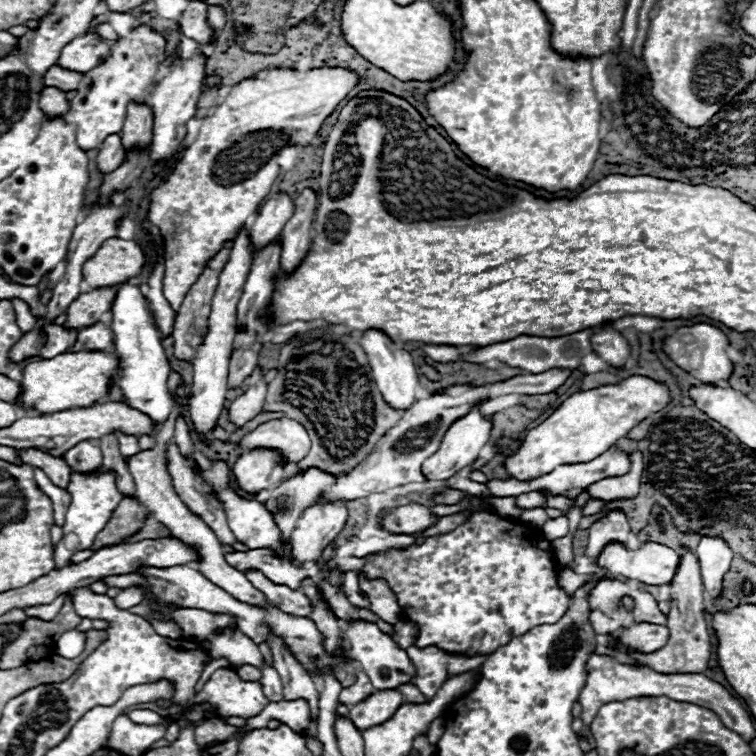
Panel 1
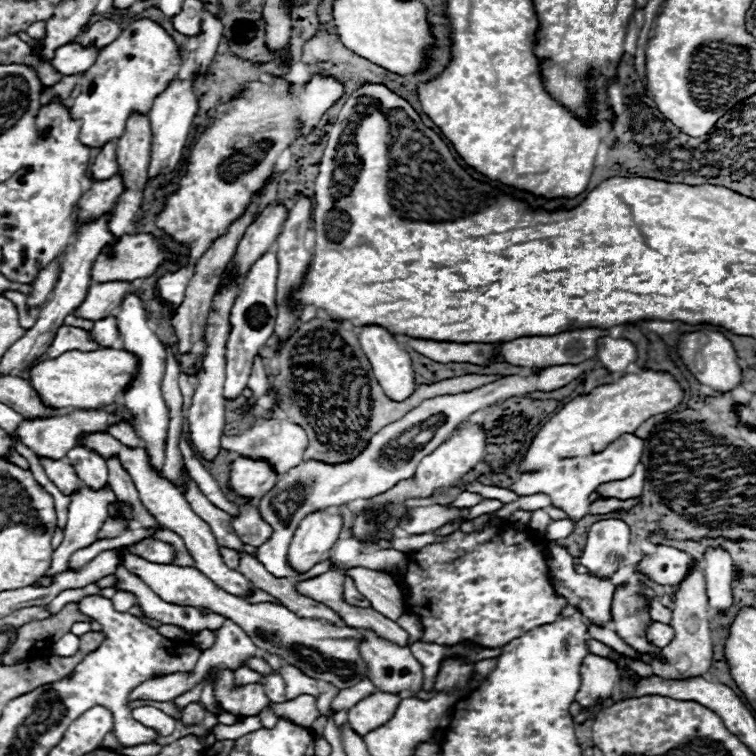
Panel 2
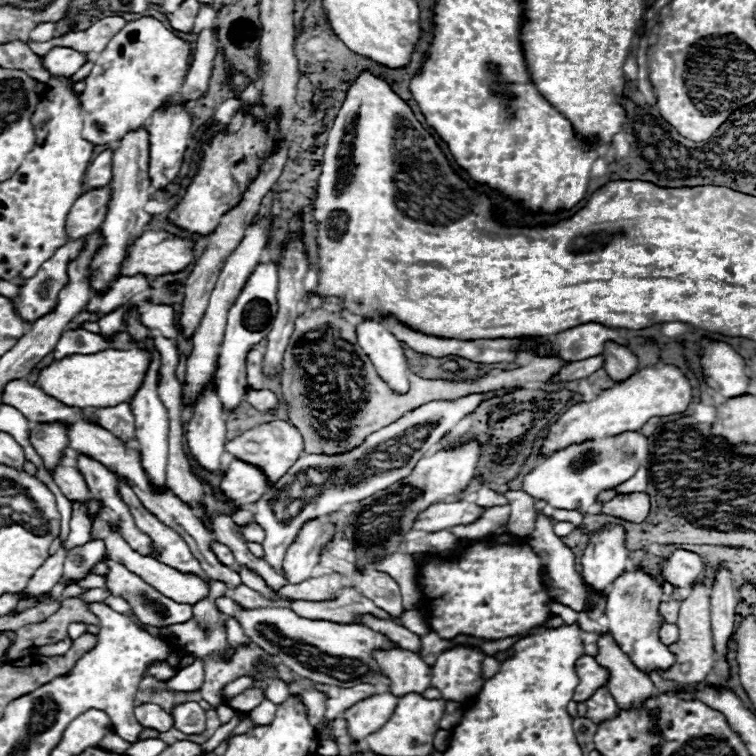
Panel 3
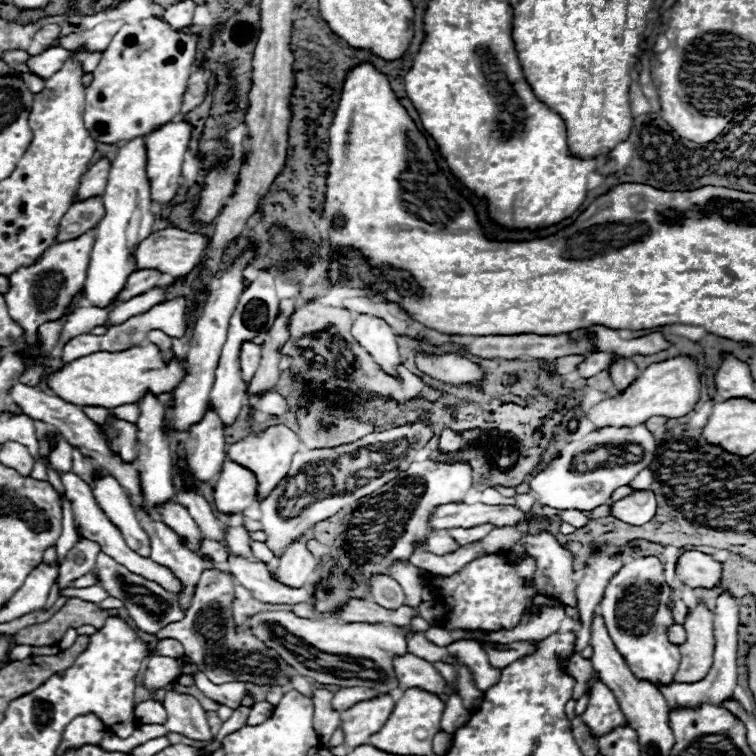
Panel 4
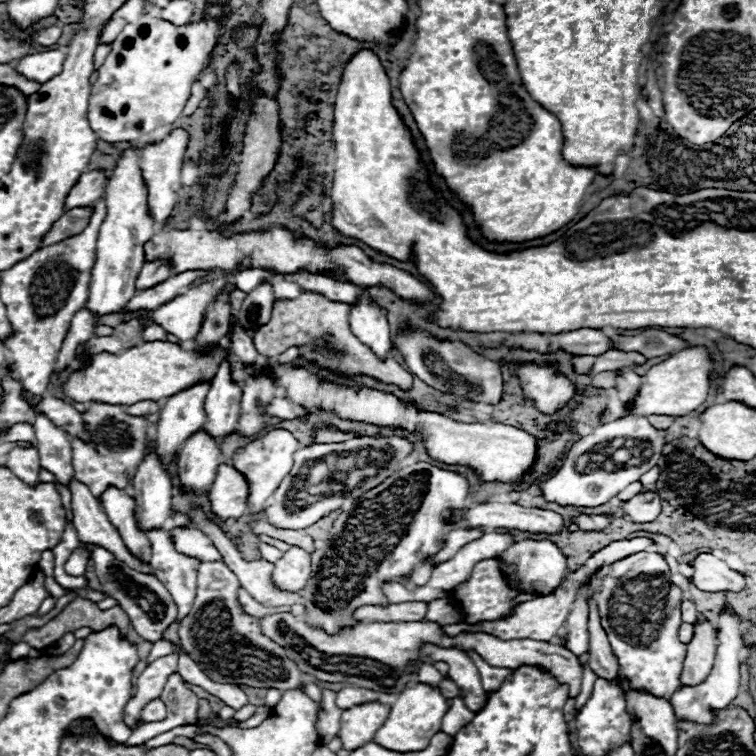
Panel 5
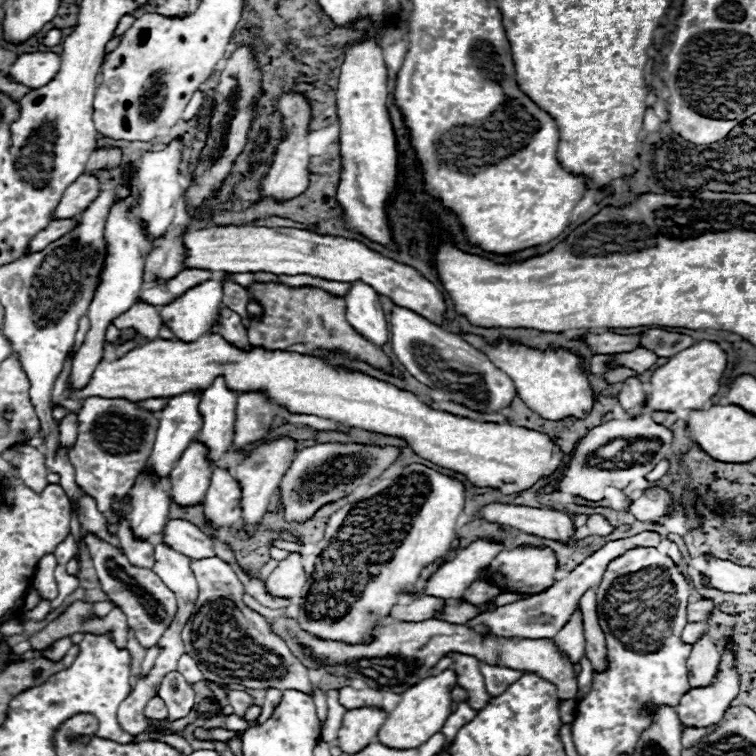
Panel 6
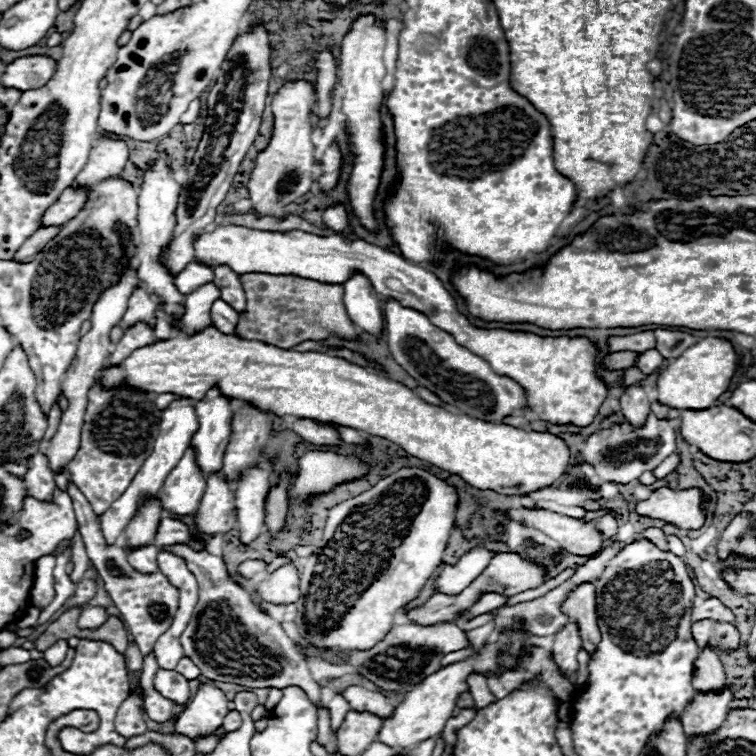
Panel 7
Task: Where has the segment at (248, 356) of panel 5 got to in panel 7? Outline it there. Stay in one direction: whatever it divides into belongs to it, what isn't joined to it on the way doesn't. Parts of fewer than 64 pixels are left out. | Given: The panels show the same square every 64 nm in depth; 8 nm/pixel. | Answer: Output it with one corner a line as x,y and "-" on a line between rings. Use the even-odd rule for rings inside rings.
216,300
212,304
212,322
214,322
214,328
224,332
226,336
238,336
236,334
238,318
240,318
240,314
232,306
228,306
224,300

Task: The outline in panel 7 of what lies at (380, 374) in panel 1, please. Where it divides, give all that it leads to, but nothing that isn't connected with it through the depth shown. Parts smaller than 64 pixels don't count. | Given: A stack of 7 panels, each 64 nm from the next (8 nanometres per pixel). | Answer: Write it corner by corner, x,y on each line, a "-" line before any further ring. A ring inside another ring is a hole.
354,274
344,282
344,306
350,322
362,332
380,338
384,330
382,302
372,284
362,274

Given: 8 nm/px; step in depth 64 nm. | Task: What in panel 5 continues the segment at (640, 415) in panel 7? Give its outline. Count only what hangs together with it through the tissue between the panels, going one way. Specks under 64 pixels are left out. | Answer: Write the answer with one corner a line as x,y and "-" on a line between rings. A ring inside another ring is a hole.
632,368
628,370
620,370
620,374
616,376
616,390
622,402
628,402
640,388
642,384
642,376
638,376

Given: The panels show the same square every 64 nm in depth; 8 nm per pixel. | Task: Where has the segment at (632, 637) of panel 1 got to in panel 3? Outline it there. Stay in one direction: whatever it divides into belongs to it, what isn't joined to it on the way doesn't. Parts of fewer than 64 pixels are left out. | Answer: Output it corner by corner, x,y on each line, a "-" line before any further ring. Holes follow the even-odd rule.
662,624
662,628
658,630
658,636
660,636
662,644
666,644
666,646
674,644
678,640
678,628
676,628
676,624

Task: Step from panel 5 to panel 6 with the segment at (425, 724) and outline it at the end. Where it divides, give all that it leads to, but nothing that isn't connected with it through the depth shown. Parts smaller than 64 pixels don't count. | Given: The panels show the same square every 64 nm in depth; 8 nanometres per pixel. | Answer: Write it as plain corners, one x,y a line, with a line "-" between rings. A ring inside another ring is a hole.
448,668
444,672
440,672
434,678
426,678
420,684
408,688
406,692
402,692
402,700
398,702
398,706
388,714
384,726
378,730
378,742
386,744
388,748
396,748
396,750
404,750
404,748
418,748
420,744
424,744
424,740
428,740
430,736
434,736
436,732
440,732
440,728
444,726
446,718
452,712
452,698
450,698
450,686
456,684
456,674

